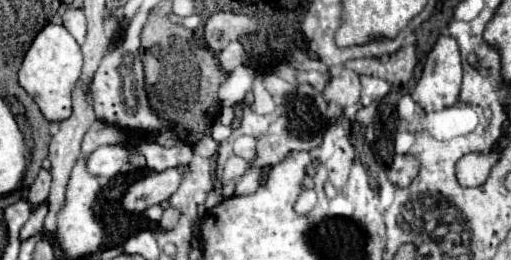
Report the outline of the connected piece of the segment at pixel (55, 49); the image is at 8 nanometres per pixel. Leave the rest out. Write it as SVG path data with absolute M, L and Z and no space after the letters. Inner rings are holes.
M47 24L35 36L31 48L23 58L23 64L19 68L19 84L37 102L37 106L49 122L59 122L63 118L69 118L71 114L71 92L75 82L79 80L81 66L81 50L75 38L69 34L69 30L59 24Z

